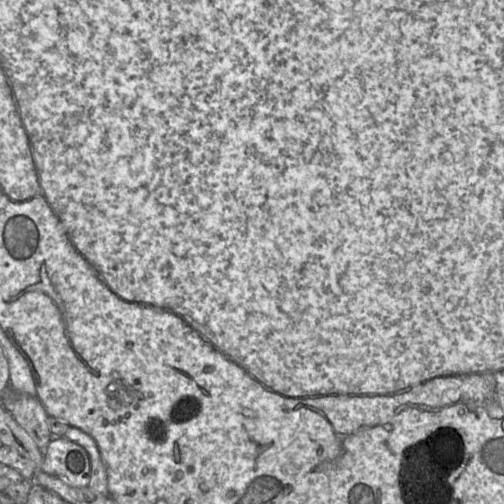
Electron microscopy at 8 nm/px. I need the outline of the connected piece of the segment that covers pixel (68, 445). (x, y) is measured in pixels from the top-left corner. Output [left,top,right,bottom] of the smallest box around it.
[42,437,91,487]

